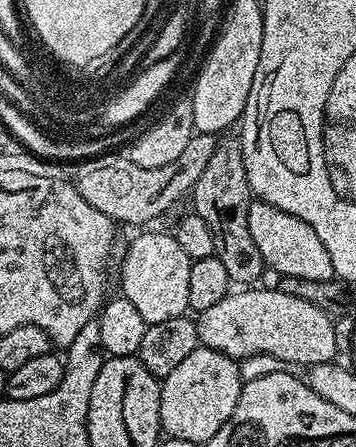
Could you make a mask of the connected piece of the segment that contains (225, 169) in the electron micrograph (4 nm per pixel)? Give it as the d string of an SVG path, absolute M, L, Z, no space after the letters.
M220 140L215 146L201 179L197 179L195 188L189 194L189 201L195 204L193 213L205 221L213 237L214 257L221 259L232 283L239 287L251 287L265 272L265 264L257 245L249 231L249 207L253 194L247 182L243 147L238 140Z

